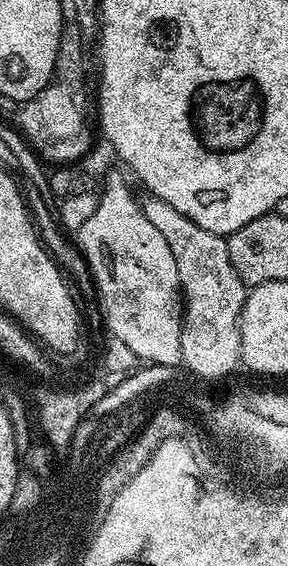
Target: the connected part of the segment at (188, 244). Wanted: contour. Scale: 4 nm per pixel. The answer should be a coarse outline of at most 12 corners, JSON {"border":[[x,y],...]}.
{"border":[[166,200],[146,220],[178,264],[180,360],[241,365],[246,283],[228,243]]}

